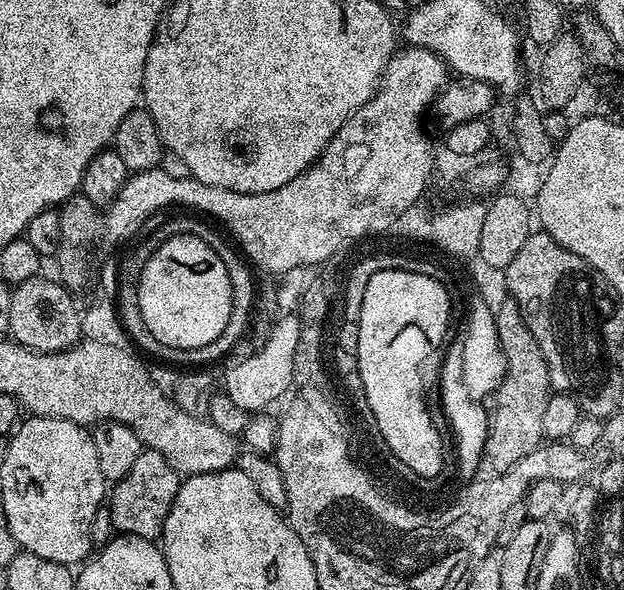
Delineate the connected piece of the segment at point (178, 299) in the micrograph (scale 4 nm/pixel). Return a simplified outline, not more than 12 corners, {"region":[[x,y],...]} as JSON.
{"region":[[202,234],[164,238],[139,278],[163,345],[197,349],[231,316],[225,261]]}

